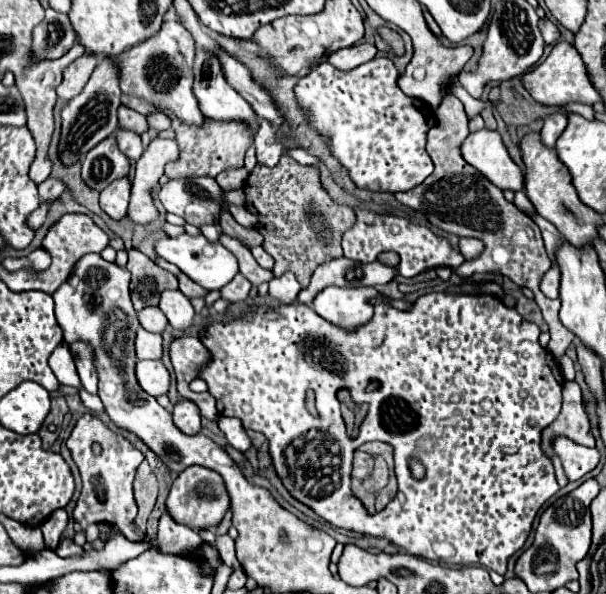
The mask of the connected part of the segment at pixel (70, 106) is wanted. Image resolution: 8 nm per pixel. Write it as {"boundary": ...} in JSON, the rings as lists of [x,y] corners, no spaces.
{"boundary":[[[103,57],[95,67],[91,79],[83,87],[83,91],[67,101],[61,109],[61,135],[57,145],[57,155],[65,167],[81,161],[91,147],[99,145],[103,139],[111,137],[117,131],[117,107],[121,105],[121,89],[119,89],[119,73],[113,59]]]}

